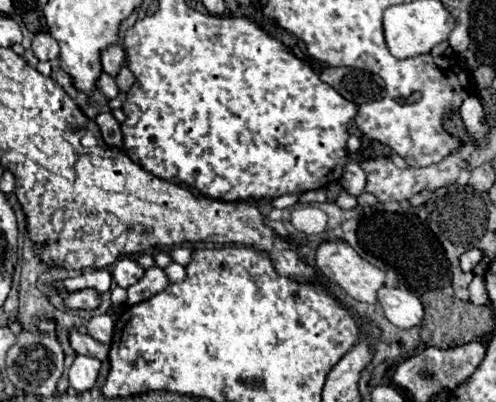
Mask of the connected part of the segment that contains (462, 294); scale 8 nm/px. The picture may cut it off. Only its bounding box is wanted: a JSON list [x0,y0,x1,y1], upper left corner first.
[452,267,472,299]

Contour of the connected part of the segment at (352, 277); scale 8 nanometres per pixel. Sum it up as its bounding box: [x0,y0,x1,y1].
[316,241,386,303]

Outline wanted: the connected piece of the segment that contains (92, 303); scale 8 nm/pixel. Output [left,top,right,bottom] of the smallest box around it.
[64,289,102,311]

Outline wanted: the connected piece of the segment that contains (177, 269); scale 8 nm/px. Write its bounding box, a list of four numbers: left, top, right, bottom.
[164,263,186,283]

